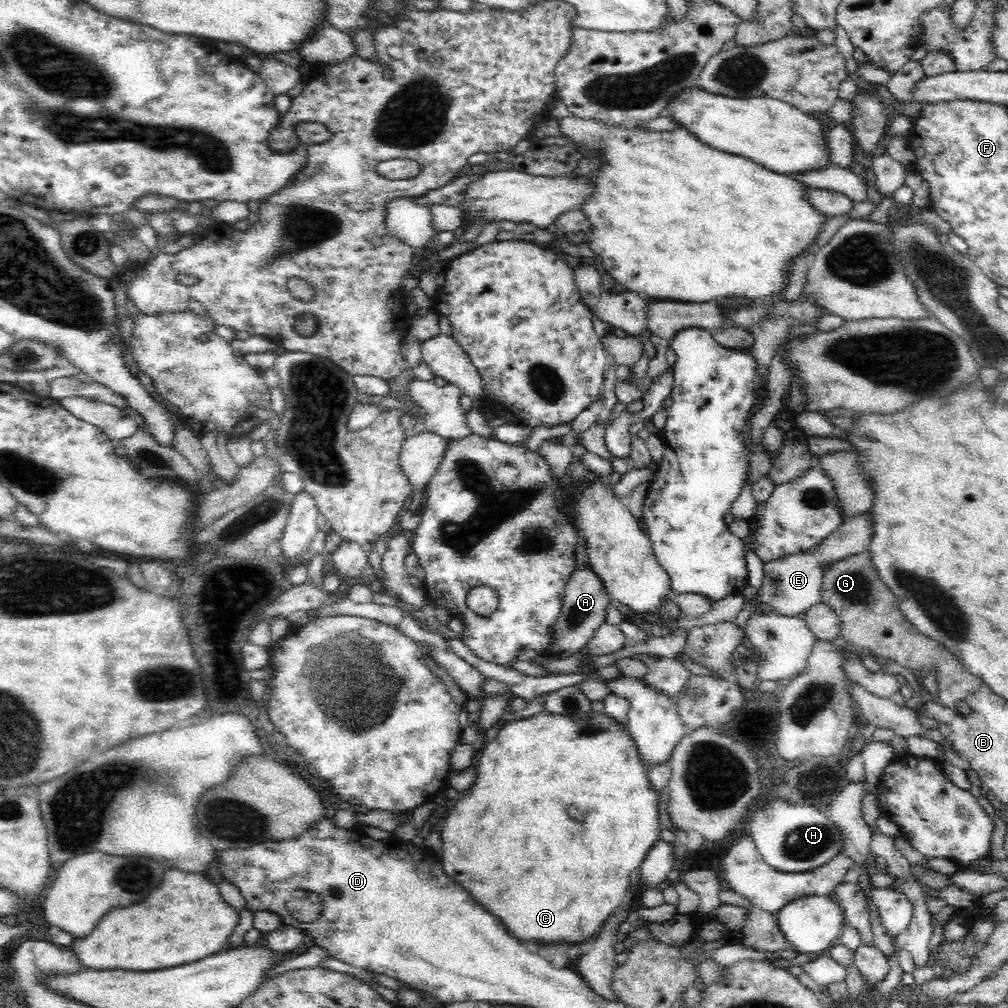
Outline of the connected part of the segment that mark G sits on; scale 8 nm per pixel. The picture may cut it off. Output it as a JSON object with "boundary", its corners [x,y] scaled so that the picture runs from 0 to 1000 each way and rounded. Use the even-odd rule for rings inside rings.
{"boundary":[[[862,546],[843,551],[817,566],[814,596],[833,612],[833,631],[843,642],[875,651],[877,654],[885,653],[893,661],[903,663],[907,669],[914,667],[919,671],[929,665],[931,697],[935,700],[948,705],[948,698],[957,694],[960,688],[964,688],[975,678],[974,674],[962,669],[955,662],[945,647],[935,642],[924,631],[913,627],[899,614],[891,602],[891,592],[873,574]]]}

